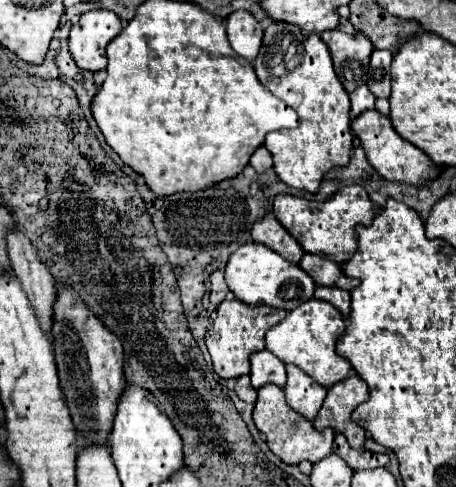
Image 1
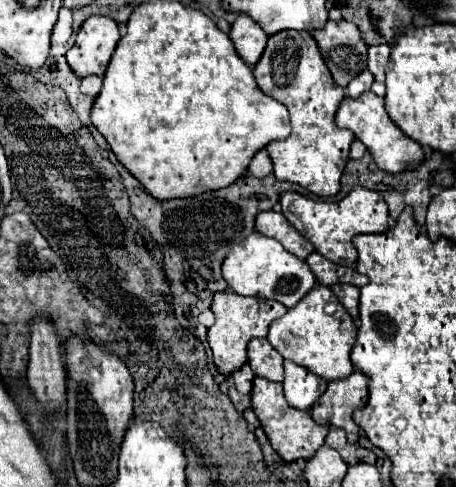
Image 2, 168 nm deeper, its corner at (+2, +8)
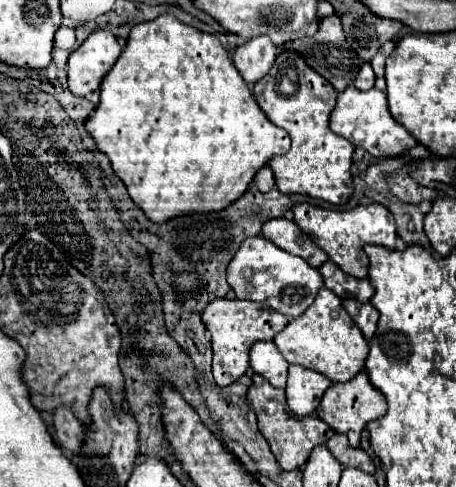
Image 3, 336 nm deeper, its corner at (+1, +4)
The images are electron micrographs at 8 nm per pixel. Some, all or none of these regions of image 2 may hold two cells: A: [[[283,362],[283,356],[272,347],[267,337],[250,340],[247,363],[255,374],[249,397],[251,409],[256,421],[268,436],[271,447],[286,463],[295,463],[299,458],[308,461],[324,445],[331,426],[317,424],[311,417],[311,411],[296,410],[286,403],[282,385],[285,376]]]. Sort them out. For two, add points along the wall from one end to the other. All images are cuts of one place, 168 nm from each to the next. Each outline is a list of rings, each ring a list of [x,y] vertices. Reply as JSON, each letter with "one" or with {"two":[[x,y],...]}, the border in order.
{"A":{"two":[[255,376],[260,375],[281,383]]}}

